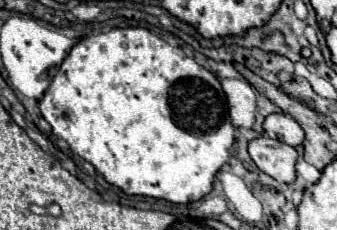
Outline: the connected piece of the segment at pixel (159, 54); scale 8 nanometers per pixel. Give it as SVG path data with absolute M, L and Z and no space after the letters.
M126 27L126 29L110 29L106 33L98 33L94 37L86 37L80 39L70 55L64 59L64 63L60 65L54 81L50 83L50 87L46 89L44 97L38 101L40 105L40 113L42 117L52 125L52 133L60 139L64 139L72 153L86 159L88 163L92 163L96 167L98 173L104 175L104 179L122 189L128 195L144 195L144 197L154 197L154 199L166 199L170 203L192 203L192 201L200 201L204 195L208 195L212 191L212 183L218 175L218 171L230 161L230 149L234 145L234 125L232 119L228 115L228 103L224 101L224 91L220 87L220 81L216 79L214 73L210 73L208 69L202 69L194 59L186 57L184 51L180 47L172 47L168 45L164 39L160 39L158 35L150 33L144 27Z

